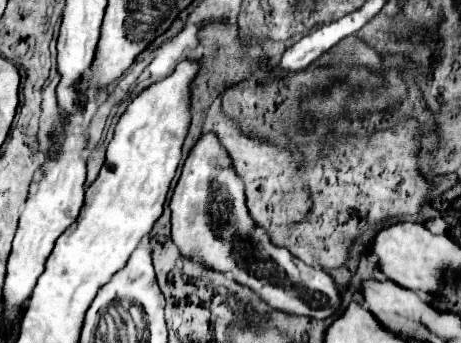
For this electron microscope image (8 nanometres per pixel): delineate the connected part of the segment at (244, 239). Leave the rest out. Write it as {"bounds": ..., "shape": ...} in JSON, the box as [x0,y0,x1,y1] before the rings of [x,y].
{"bounds":[169,132,341,320],"shape":[[[213,132],[203,134],[193,144],[169,208],[173,224],[171,240],[185,258],[203,268],[229,274],[237,284],[257,292],[273,310],[317,320],[329,318],[339,310],[341,296],[333,278],[325,270],[307,266],[287,248],[275,246],[267,230],[255,224],[247,212],[243,180],[235,176],[231,158]]]}

